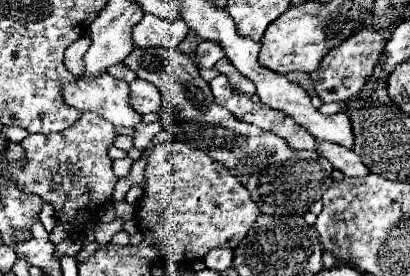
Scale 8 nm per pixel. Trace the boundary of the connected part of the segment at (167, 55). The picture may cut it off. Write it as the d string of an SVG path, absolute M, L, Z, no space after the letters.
M133 48L123 60L123 66L131 68L139 78L151 82L159 90L163 100L159 122L163 124L163 130L177 142L195 146L223 164L247 186L263 214L305 214L333 184L333 166L327 158L317 152L291 150L283 138L241 122L227 108L215 104L209 84L199 76L199 68L189 56L169 48Z

